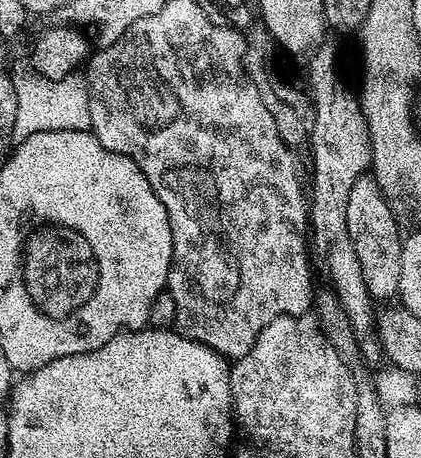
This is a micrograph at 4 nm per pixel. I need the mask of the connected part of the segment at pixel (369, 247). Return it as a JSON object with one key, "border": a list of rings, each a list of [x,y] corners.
{"border":[[[363,175],[352,183],[352,192],[346,204],[348,239],[352,239],[352,251],[360,261],[360,275],[368,287],[371,298],[394,297],[400,287],[400,259],[402,258],[403,234],[398,234],[398,221],[392,207],[382,194],[381,186],[373,176]]]}

